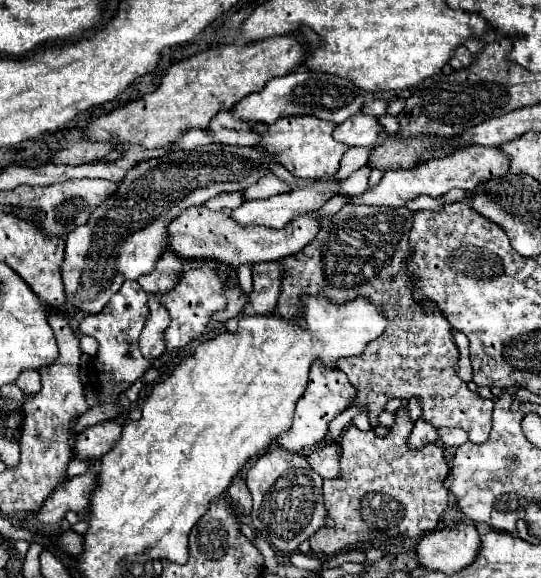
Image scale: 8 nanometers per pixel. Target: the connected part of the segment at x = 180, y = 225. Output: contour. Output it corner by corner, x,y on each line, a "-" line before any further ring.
190,207
182,215
178,215
172,223
168,233
168,251
176,253
178,257
204,257
204,259
218,259
232,267
240,263
260,263
260,261
280,261
282,257
294,255
306,243
310,243
318,233
318,221
312,213
304,213
294,217
282,229
268,229
268,227
242,227
234,223
232,217
224,215
222,211
210,211
202,207

